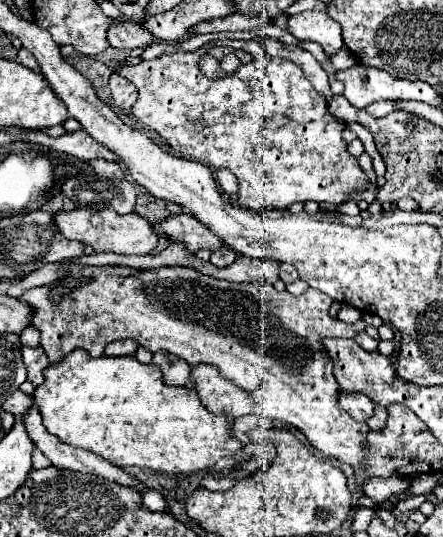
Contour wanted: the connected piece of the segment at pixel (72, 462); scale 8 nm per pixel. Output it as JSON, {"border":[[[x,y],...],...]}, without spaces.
{"border":[[[32,406],[30,412],[28,412],[26,416],[22,416],[22,420],[24,420],[24,424],[26,424],[26,430],[28,430],[30,440],[36,444],[38,450],[42,450],[42,454],[44,454],[56,468],[66,468],[66,470],[74,470],[74,472],[82,472],[82,474],[92,474],[92,476],[102,476],[102,478],[106,478],[108,482],[116,482],[116,484],[120,484],[120,486],[134,488],[134,490],[138,490],[140,494],[144,494],[144,492],[150,490],[144,482],[140,482],[138,478],[130,476],[126,470],[122,470],[122,468],[114,466],[114,464],[106,462],[104,458],[98,458],[98,454],[86,452],[86,450],[82,450],[82,448],[68,446],[68,444],[64,444],[64,442],[58,442],[58,438],[50,436],[50,434],[46,432],[46,428],[42,426],[42,418],[40,418],[40,412],[38,412],[36,406]]]}

